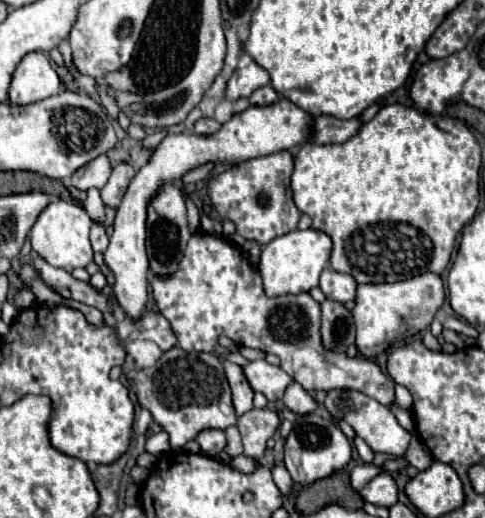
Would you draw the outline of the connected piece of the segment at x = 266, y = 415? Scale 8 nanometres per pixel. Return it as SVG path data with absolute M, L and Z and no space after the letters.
M250 409L238 417L238 431L244 443L244 455L260 459L266 451L266 441L280 427L280 417L270 409Z

